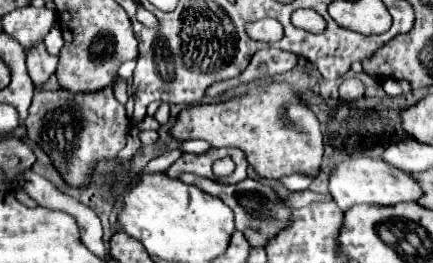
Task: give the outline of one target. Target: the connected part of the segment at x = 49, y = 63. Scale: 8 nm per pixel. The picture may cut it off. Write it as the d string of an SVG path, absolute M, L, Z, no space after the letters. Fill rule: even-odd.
M44 40L26 50L26 68L36 86L44 84L56 72L56 66L58 66L58 56L52 56L46 50Z

